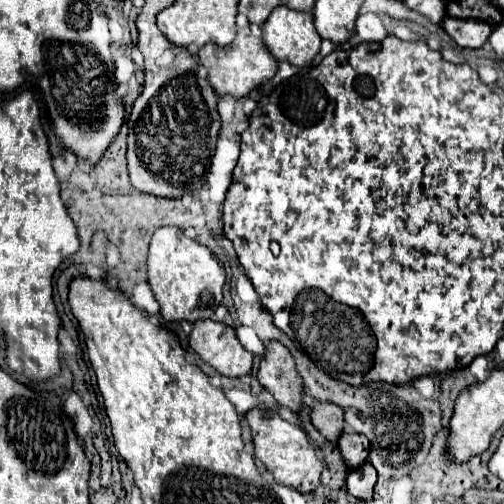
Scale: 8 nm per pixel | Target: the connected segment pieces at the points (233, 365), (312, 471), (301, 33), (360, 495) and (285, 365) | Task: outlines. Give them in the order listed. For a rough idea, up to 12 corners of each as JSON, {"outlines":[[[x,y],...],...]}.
{"outlines":[[[194,323],[190,347],[224,377],[252,371],[234,329]],[[252,409],[256,457],[276,483],[312,493],[324,459],[302,427]],[[276,7],[262,39],[278,61],[312,65],[322,39],[310,11]],[[366,459],[348,473],[348,493],[370,501],[376,469]],[[270,341],[258,381],[282,407],[300,411],[294,357]]]}

